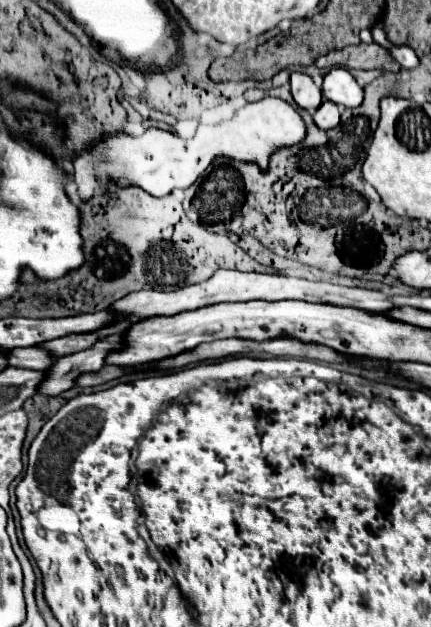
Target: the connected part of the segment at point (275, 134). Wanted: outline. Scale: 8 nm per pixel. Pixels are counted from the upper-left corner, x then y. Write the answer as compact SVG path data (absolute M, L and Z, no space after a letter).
M266 97L262 101L244 105L230 121L200 125L200 131L192 139L180 139L178 135L162 129L148 129L142 135L116 133L96 145L94 153L82 153L74 161L74 179L78 183L78 193L82 199L90 199L92 195L102 193L102 187L96 183L100 173L110 175L122 187L138 185L154 197L162 197L176 187L190 187L218 155L252 161L266 169L268 157L274 149L296 145L304 139L304 135L306 127L300 115L286 101Z

